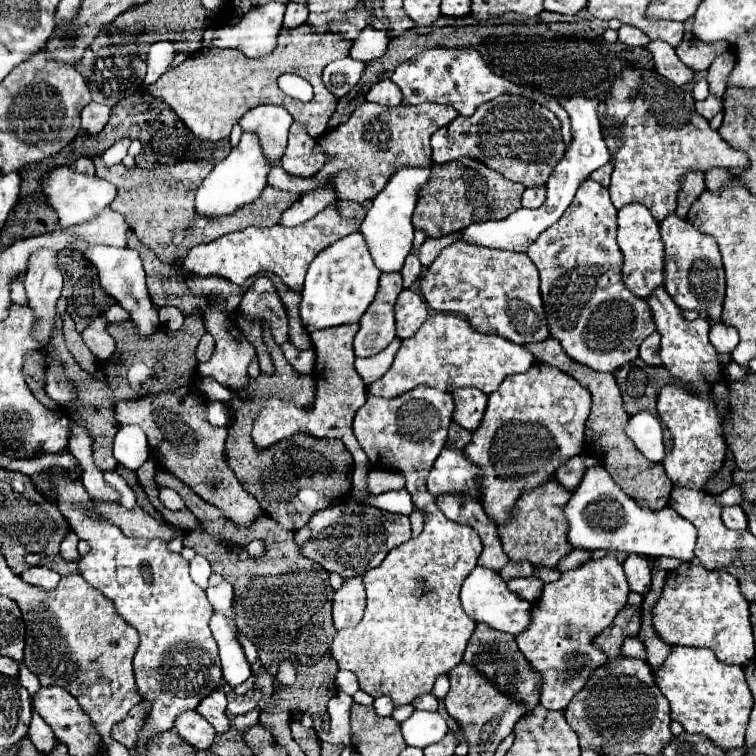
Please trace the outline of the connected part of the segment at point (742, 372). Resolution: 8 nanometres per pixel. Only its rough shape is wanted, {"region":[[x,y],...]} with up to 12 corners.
{"region":[[727,363],[727,377],[731,381],[743,381],[749,369],[735,363]]}

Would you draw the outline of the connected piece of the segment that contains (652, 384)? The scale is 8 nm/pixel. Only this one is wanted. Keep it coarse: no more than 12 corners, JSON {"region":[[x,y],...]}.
{"region":[[637,357],[613,375],[629,415],[657,415],[657,391],[671,375]]}

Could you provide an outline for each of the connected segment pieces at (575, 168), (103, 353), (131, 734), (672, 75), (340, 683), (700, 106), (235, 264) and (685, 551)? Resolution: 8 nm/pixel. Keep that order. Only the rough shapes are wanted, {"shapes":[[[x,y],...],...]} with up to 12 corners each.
{"shapes":[[[585,95],[555,99],[573,141],[551,173],[545,203],[473,223],[461,239],[525,253],[569,207],[579,183],[609,161]],[[95,317],[81,333],[97,359],[107,359],[115,343],[105,317]],[[133,707],[111,737],[131,749],[147,707]],[[661,39],[649,41],[655,71],[675,85],[693,79],[675,49]],[[339,671],[335,683],[347,695],[359,689],[353,671]],[[709,93],[707,99],[695,103],[705,119],[723,111],[723,99]],[[333,205],[295,227],[197,245],[183,269],[237,285],[261,271],[301,291],[311,259],[359,229]],[[595,457],[565,505],[571,547],[691,561],[697,531],[639,507]]]}

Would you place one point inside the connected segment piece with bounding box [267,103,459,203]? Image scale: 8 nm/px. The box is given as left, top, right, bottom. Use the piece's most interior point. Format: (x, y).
(362, 153)

